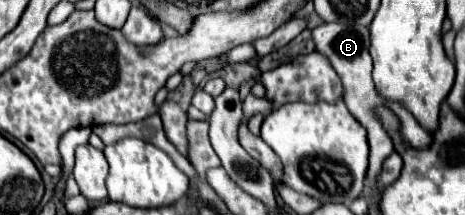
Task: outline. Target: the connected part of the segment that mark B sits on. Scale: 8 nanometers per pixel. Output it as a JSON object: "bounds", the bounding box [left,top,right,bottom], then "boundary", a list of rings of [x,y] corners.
{"bounds":[313,22,393,182],"boundary":[[[337,22],[335,24],[321,24],[313,30],[313,40],[315,40],[317,50],[329,58],[337,76],[341,78],[341,84],[345,88],[345,94],[343,94],[345,106],[365,126],[365,130],[369,134],[369,172],[367,172],[367,178],[373,182],[381,170],[383,160],[393,152],[393,144],[391,144],[391,138],[385,134],[381,122],[377,122],[377,118],[373,114],[373,106],[385,104],[385,100],[379,98],[375,84],[371,80],[373,62],[369,56],[369,30],[365,26],[345,26],[345,24],[337,24]]]}

